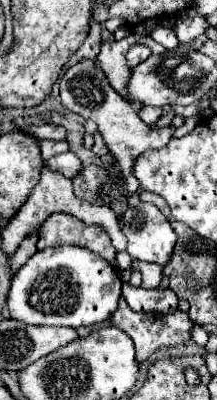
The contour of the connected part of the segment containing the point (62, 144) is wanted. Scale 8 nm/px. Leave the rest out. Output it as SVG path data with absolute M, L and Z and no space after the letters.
M54 140L40 142L40 150L42 150L42 158L48 160L48 158L60 154L60 152L66 152L68 150L68 142L66 140L60 140L60 142L54 142Z

